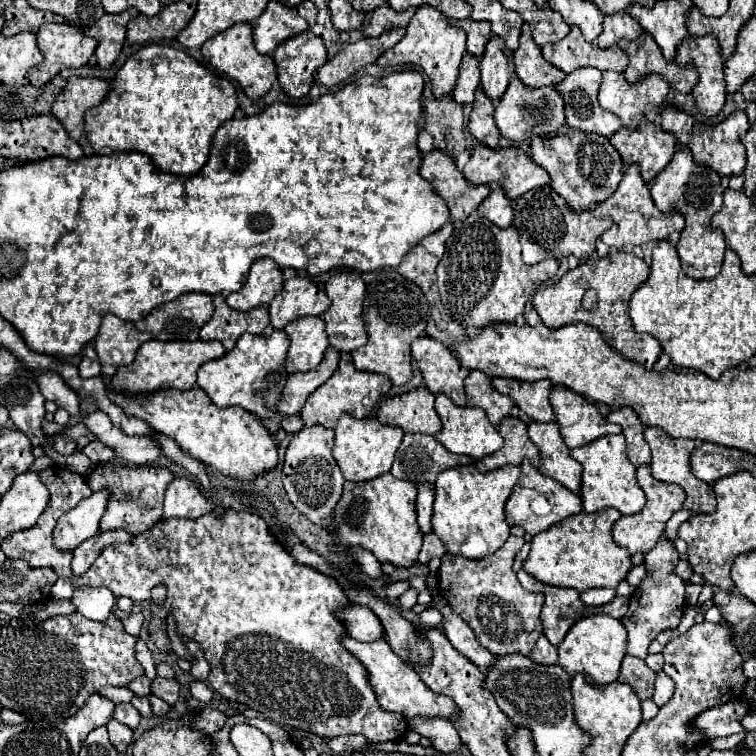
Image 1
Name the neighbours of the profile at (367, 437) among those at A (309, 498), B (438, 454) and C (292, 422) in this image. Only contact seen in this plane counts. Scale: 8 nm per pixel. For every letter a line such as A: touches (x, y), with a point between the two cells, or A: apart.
A: touches (334, 457)
B: touches (395, 451)
C: apart

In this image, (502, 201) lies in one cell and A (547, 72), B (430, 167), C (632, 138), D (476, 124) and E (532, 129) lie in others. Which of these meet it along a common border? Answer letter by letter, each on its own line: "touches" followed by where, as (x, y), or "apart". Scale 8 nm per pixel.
A: apart
B: touches (484, 198)
C: apart
D: apart
E: apart

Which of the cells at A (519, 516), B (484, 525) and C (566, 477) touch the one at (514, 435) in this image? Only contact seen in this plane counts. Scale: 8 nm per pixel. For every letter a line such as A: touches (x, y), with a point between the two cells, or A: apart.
A: touches (528, 461)
B: touches (493, 469)
C: touches (534, 445)

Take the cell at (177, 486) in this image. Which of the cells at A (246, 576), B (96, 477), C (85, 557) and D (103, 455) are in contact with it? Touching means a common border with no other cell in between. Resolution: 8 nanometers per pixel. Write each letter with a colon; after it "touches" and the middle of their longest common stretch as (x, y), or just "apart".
A: touches (195, 517)
B: touches (163, 498)
C: apart
D: apart

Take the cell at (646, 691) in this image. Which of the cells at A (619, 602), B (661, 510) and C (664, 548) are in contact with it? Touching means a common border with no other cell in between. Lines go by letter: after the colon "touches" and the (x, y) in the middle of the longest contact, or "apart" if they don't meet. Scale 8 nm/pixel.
A: apart
B: apart
C: touches (636, 656)

